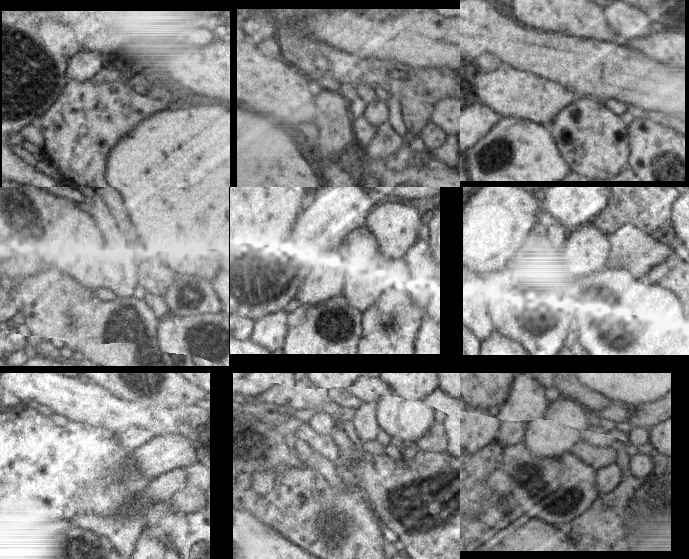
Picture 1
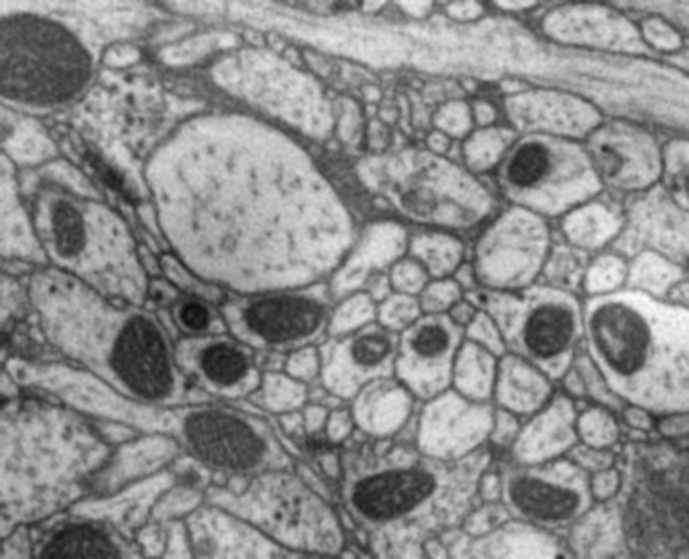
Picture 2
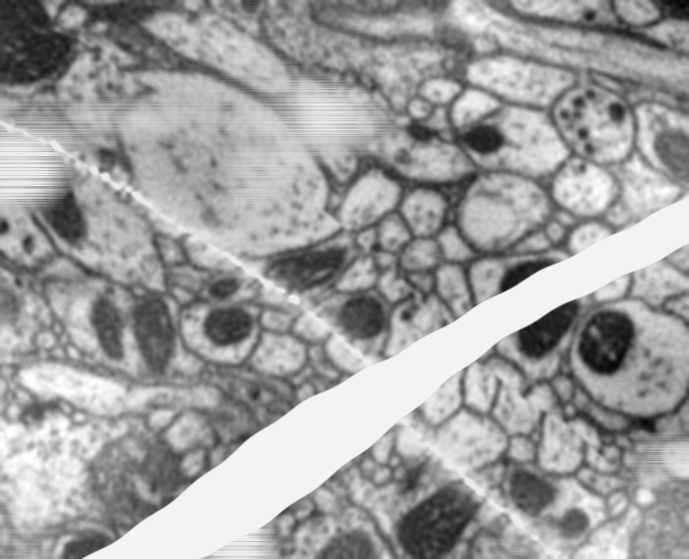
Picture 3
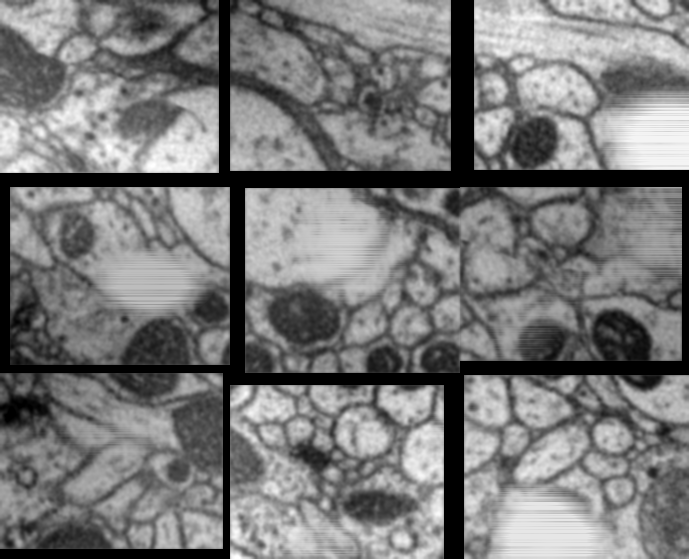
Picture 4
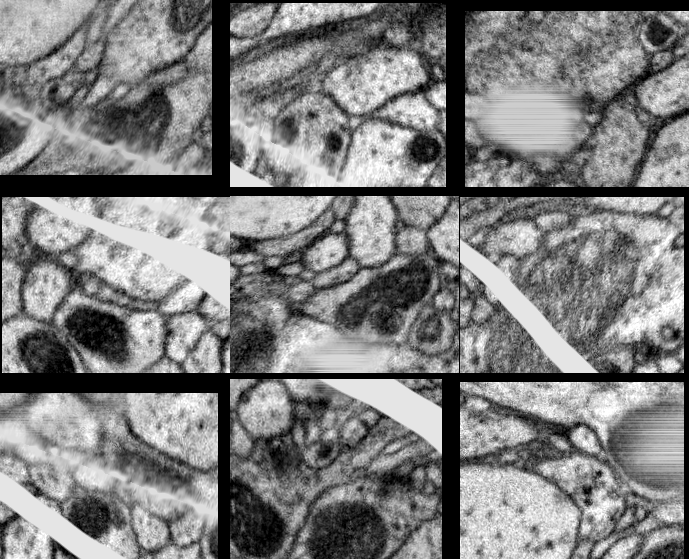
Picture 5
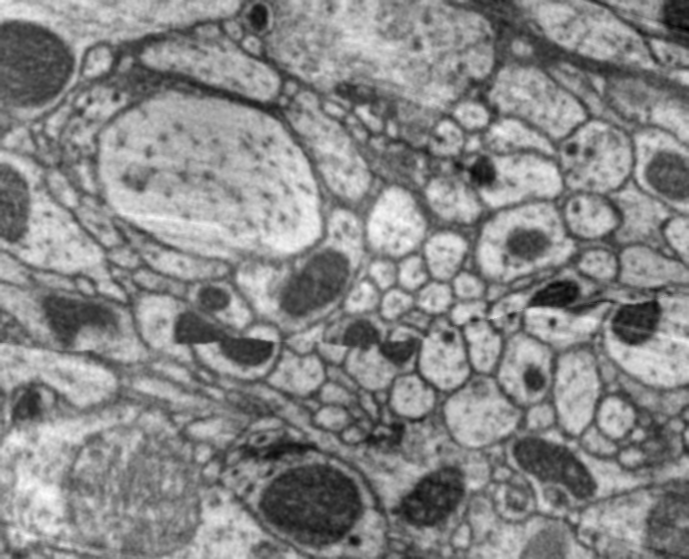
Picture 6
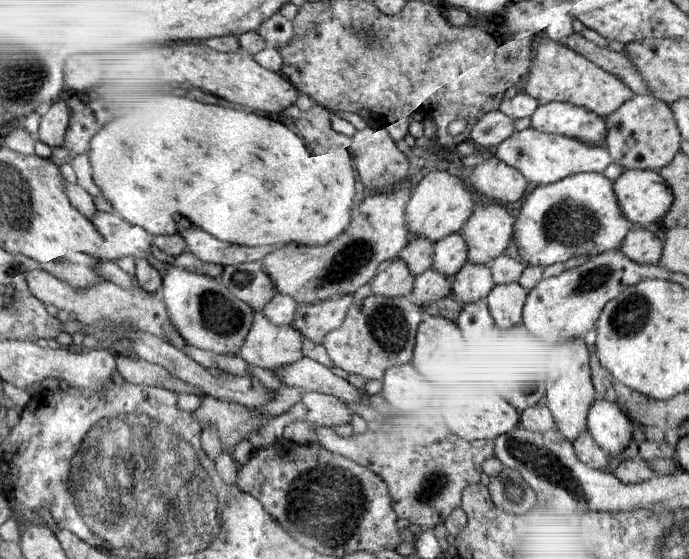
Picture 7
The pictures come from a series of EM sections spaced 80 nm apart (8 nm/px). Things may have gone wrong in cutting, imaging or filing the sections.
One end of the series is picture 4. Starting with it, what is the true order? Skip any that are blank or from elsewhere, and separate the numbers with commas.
4, 2, 1, 3, 5, 6, 7

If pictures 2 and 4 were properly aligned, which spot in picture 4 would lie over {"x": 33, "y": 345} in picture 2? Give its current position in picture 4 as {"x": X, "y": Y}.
{"x": 38, "y": 350}

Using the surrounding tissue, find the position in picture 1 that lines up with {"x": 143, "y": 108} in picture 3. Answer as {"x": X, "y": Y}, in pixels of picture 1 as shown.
{"x": 127, "y": 135}

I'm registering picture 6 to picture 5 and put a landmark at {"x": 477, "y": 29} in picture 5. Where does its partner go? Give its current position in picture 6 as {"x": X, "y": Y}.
{"x": 458, "y": 25}

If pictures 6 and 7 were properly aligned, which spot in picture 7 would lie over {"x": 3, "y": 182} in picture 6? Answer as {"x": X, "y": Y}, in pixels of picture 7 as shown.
{"x": 8, "y": 181}

